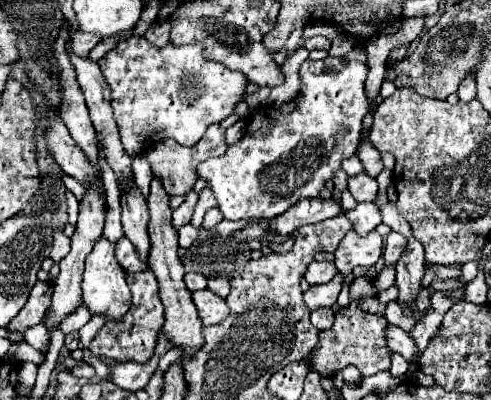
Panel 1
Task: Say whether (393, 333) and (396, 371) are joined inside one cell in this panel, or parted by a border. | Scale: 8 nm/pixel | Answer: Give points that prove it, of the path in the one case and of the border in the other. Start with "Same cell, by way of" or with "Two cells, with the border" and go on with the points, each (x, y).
Two cells, with the border (391, 351), (401, 354), (406, 360), (409, 361)

